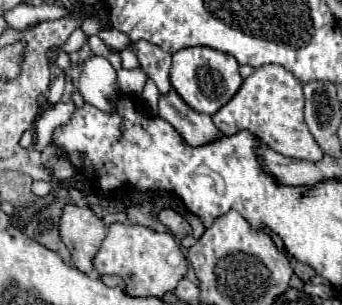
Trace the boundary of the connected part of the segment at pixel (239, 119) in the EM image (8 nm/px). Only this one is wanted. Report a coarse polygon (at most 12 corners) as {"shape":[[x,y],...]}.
{"shape":[[257,67],[213,115],[223,135],[247,129],[285,157],[319,161],[301,81]]}

